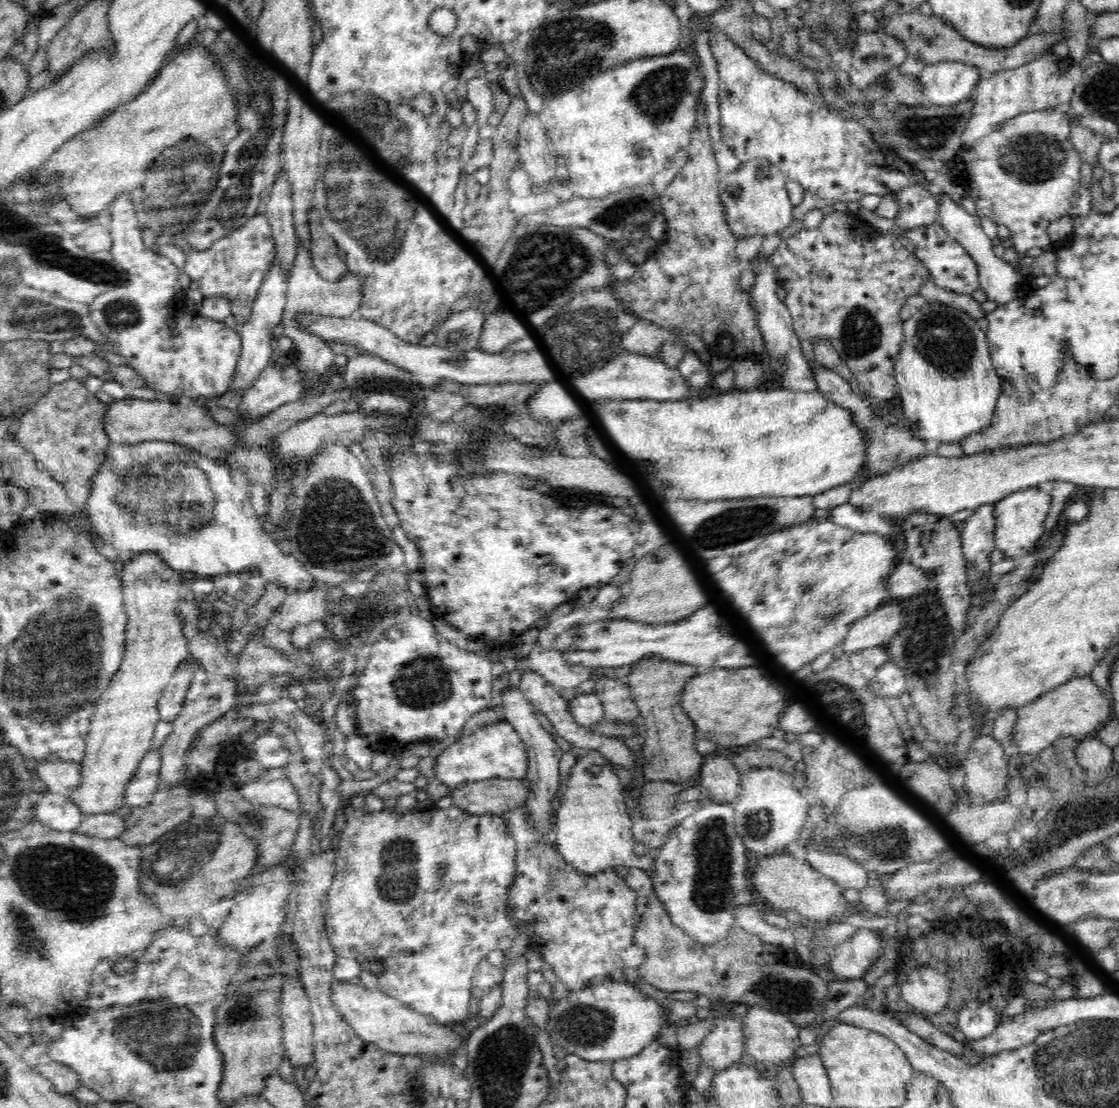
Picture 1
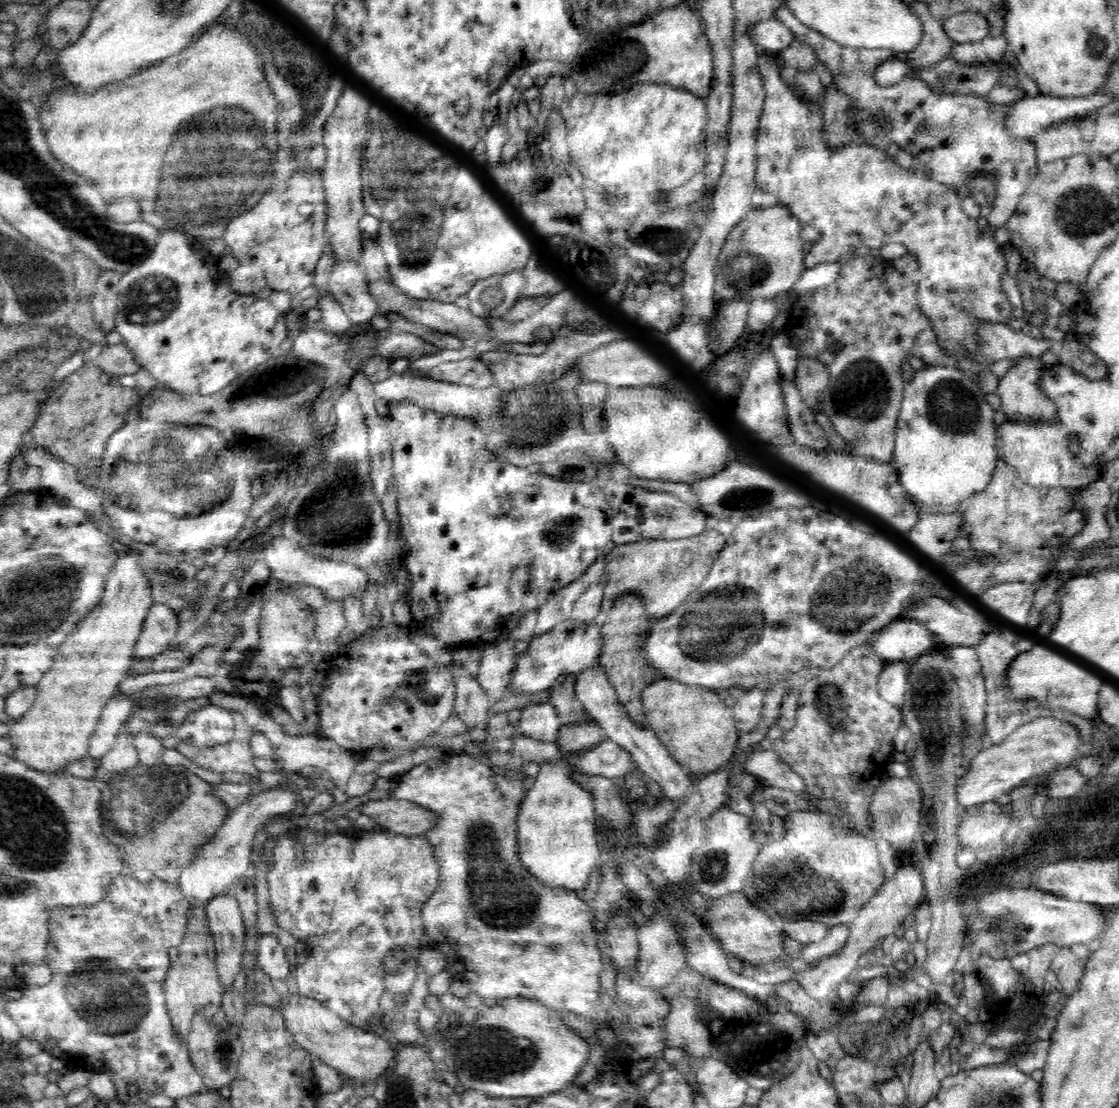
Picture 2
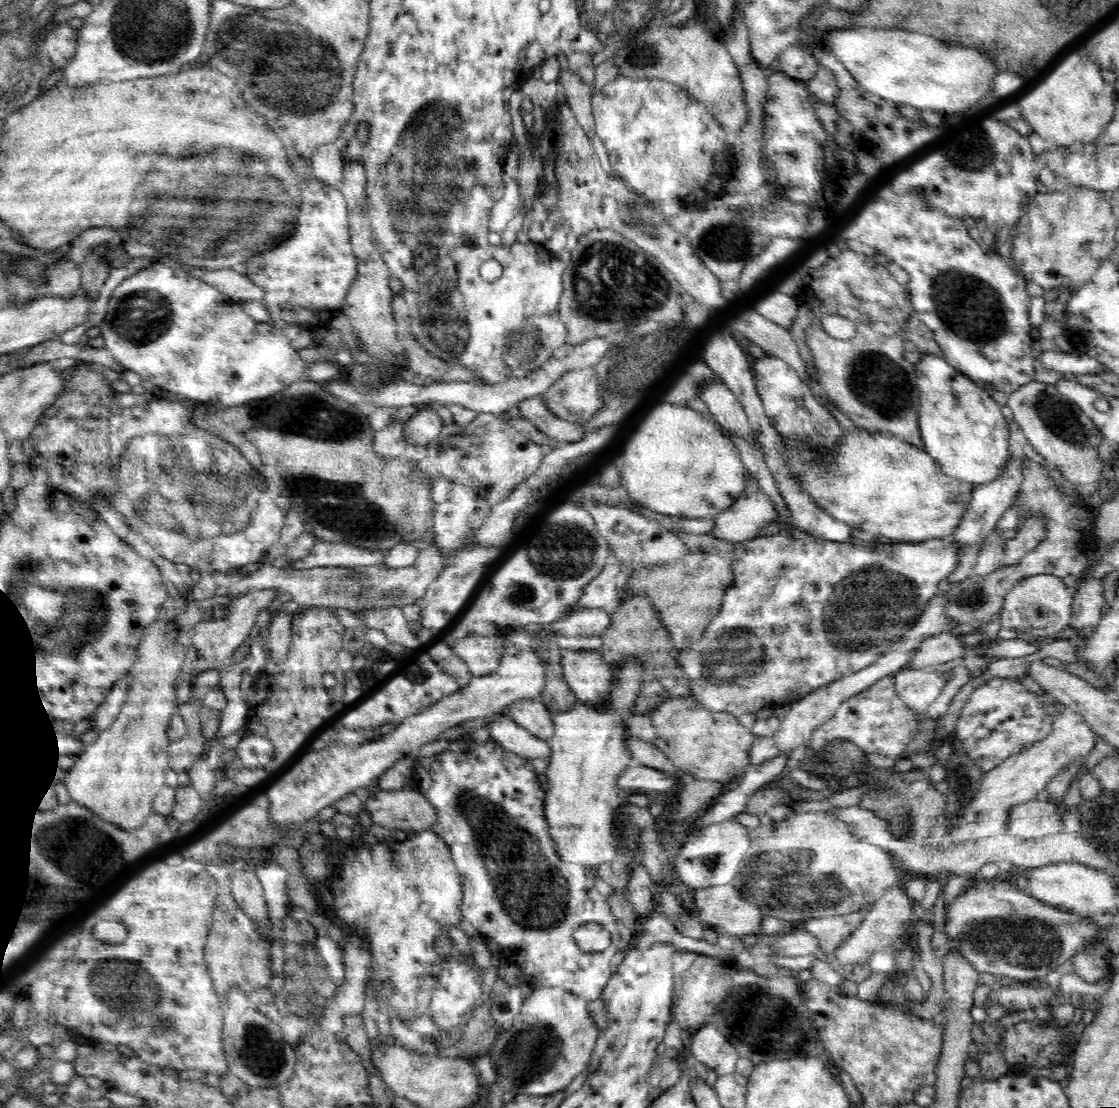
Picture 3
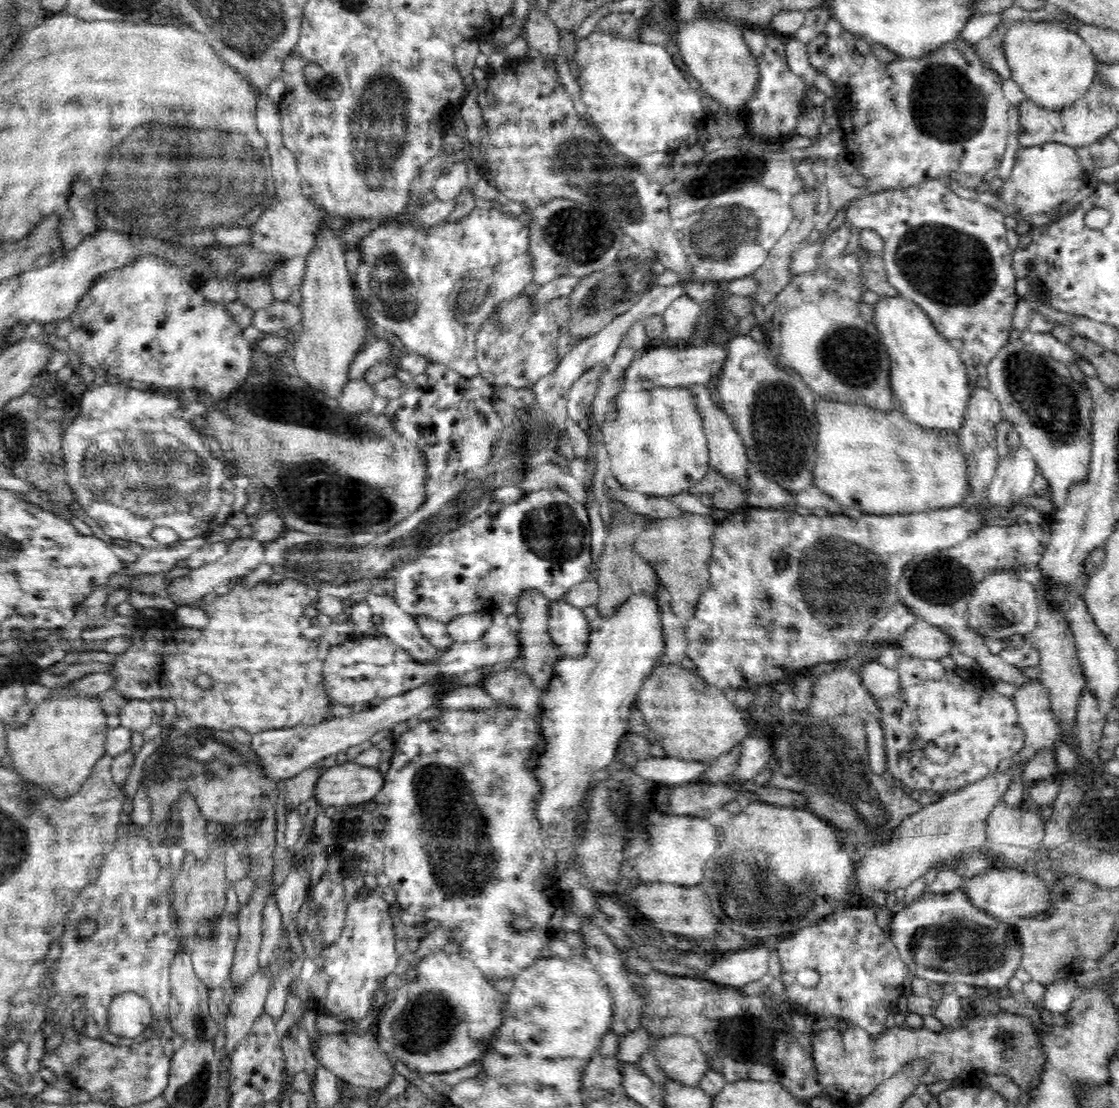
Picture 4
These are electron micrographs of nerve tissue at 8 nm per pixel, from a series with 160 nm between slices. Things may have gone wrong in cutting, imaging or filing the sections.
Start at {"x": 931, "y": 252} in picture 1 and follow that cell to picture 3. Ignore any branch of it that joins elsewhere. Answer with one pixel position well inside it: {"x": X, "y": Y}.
{"x": 1055, "y": 361}

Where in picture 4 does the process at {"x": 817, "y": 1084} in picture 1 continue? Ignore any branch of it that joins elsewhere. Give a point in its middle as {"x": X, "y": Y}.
{"x": 689, "y": 1103}

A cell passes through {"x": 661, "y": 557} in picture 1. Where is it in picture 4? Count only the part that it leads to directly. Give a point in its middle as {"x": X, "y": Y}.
{"x": 679, "y": 552}

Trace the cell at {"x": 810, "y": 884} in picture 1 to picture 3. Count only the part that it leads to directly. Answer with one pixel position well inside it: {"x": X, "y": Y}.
{"x": 722, "y": 905}

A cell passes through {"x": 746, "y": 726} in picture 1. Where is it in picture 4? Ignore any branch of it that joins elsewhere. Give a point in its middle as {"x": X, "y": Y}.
{"x": 693, "y": 722}

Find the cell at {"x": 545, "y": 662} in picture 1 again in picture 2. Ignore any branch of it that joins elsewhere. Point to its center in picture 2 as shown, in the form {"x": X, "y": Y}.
{"x": 497, "y": 667}

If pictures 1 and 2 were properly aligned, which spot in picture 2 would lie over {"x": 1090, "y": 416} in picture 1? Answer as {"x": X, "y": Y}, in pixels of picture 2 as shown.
{"x": 1088, "y": 517}

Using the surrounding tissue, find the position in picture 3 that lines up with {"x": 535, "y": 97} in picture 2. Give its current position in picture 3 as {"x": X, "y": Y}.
{"x": 563, "y": 97}

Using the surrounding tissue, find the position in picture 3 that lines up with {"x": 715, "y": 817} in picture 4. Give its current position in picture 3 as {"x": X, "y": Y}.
{"x": 727, "y": 815}

